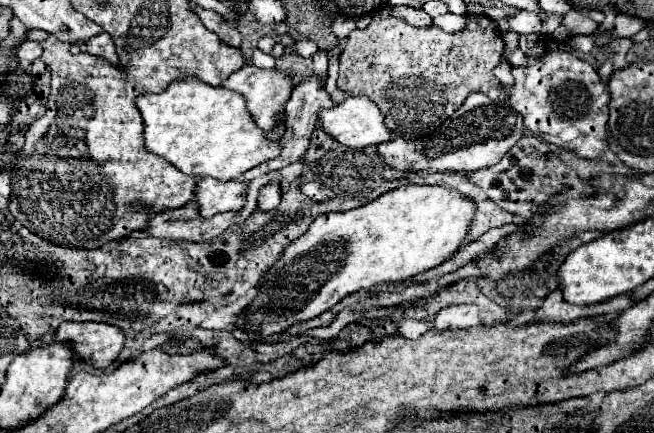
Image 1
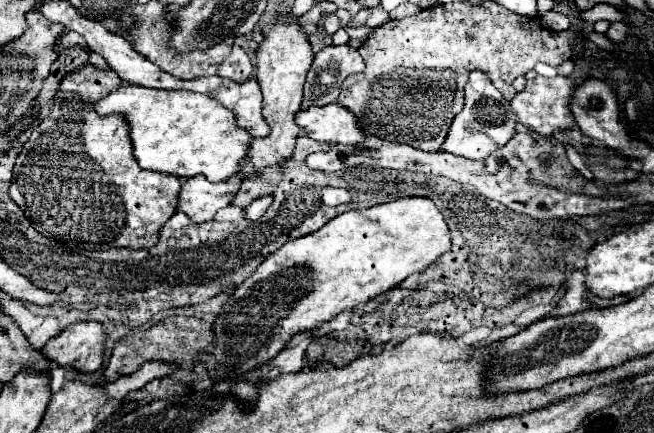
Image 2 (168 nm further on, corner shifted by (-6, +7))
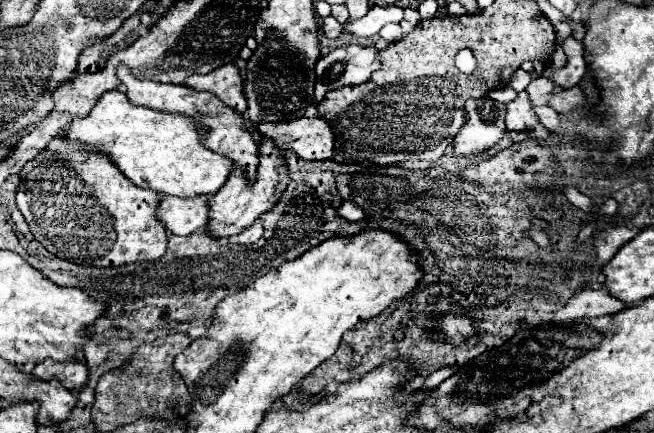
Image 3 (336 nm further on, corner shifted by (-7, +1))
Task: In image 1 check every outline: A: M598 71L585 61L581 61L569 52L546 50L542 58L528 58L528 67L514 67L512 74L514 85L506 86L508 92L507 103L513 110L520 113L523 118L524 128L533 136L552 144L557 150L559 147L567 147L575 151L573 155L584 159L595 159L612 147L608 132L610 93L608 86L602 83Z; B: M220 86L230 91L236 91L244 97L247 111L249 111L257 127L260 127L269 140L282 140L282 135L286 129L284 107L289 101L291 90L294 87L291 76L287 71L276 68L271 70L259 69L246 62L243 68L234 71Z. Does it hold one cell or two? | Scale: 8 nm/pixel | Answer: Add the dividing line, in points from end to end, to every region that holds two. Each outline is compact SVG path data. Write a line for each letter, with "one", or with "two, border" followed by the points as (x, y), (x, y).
A: one
B: two, border (283, 110), (275, 116), (276, 122), (272, 129), (265, 133)

